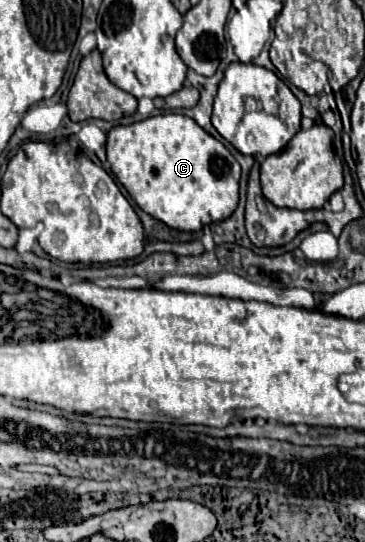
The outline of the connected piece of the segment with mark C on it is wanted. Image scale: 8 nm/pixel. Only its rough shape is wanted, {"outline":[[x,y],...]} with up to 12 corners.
{"outline":[[170,112],[114,126],[110,170],[198,232],[236,210],[240,164]]}

